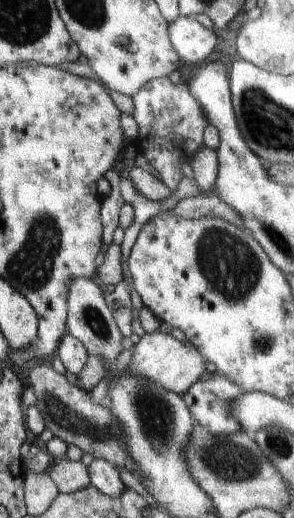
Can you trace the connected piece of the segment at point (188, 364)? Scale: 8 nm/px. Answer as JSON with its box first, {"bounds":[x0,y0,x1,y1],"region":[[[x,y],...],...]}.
{"bounds":[127,331,211,396],"region":[[[161,331],[145,333],[133,348],[133,358],[127,371],[131,376],[141,376],[153,380],[167,392],[183,396],[195,384],[205,371],[211,370],[201,352],[191,342],[181,342],[171,334]]]}

